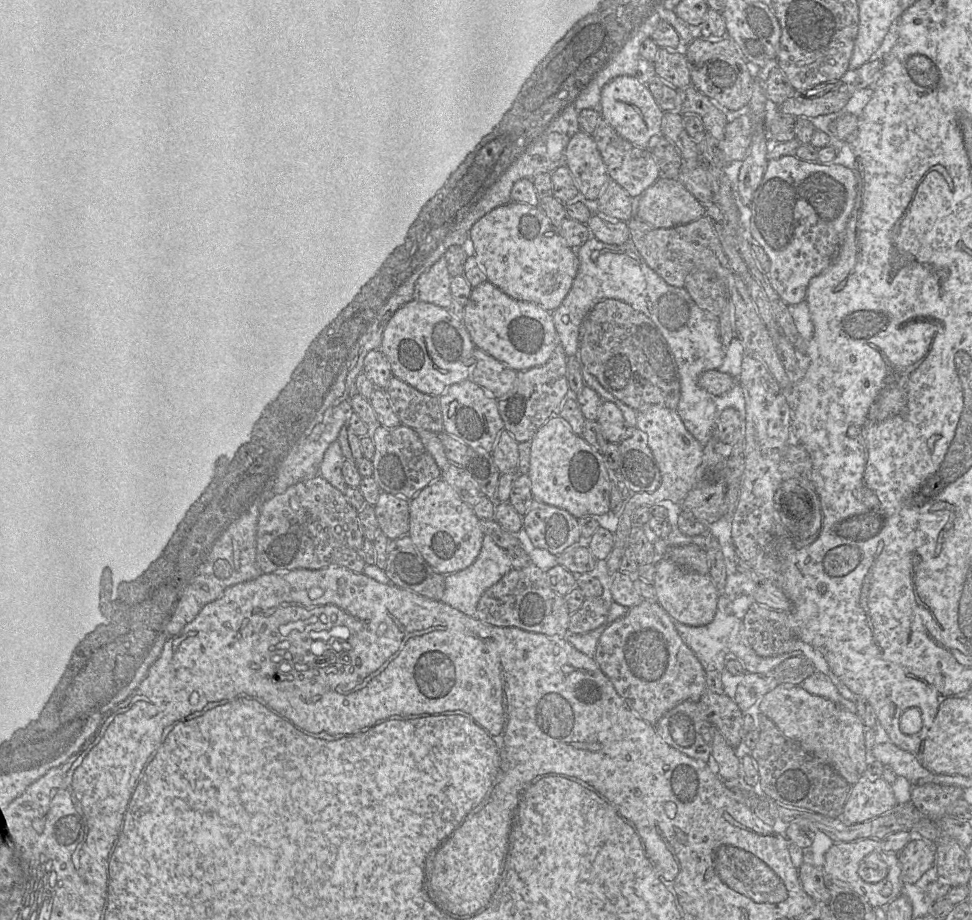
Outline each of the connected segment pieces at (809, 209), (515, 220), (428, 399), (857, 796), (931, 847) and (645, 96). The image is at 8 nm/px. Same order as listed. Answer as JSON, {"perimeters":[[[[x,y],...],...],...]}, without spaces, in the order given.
{"perimeters":[[[[794,156],[769,160],[751,203],[750,232],[770,260],[769,281],[789,306],[806,301],[812,278],[840,255],[857,194],[855,171]]],[[[513,202],[495,208],[476,222],[469,233],[470,252],[483,265],[487,281],[511,298],[531,302],[548,312],[557,309],[568,292],[579,269],[576,249],[571,248],[538,205]]],[[[394,376],[385,390],[402,425],[434,433],[443,431],[443,416],[438,396],[424,394]]],[[[864,774],[852,786],[841,819],[846,824],[864,823],[886,814],[897,804],[892,785],[883,777],[871,781]]],[[[914,837],[899,854],[901,880],[904,884],[917,882],[934,864],[936,843]]],[[[620,76],[605,85],[601,92],[601,114],[603,119],[625,140],[649,148],[652,140],[662,131],[664,111],[656,103],[647,85],[634,76]]]]}

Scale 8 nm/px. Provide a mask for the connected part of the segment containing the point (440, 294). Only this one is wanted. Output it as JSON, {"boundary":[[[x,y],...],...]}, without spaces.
{"boundary":[[[443,255],[418,278],[414,290],[414,299],[432,303],[444,309],[448,308],[452,302],[450,289],[452,278]]]}

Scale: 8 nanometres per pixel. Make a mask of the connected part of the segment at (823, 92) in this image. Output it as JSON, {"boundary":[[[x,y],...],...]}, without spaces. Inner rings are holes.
{"boundary":[[[841,80],[821,83],[804,92],[794,93],[776,105],[777,111],[785,115],[807,118],[838,112],[846,105],[855,90],[853,84]]]}

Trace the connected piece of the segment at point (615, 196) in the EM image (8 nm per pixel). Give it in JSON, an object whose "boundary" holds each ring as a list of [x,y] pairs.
{"boundary":[[[609,180],[599,198],[593,202],[592,212],[627,222],[634,216],[634,200],[617,182]]]}

